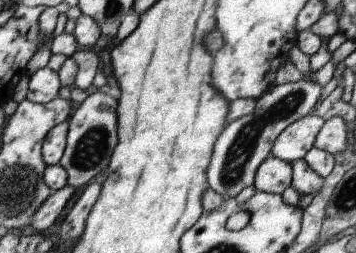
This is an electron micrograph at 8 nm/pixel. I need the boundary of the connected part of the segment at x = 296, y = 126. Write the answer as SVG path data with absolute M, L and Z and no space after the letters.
M311 113L293 121L279 133L271 145L269 155L287 162L301 160L313 147L315 135L321 129L323 122L321 117L315 117Z

